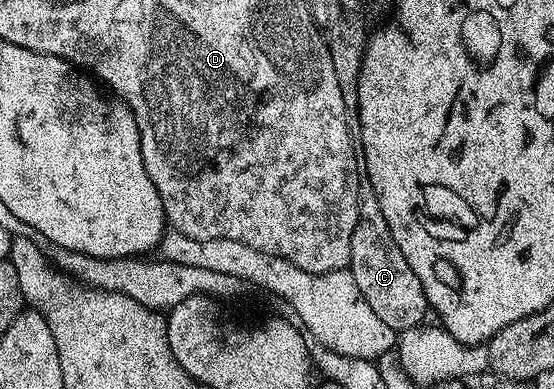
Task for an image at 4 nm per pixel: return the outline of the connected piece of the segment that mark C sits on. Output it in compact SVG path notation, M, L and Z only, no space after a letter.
M366 180L359 184L359 211L357 228L353 228L349 269L369 308L373 308L373 312L377 312L377 316L385 320L389 328L402 332L420 325L426 319L423 317L429 314L429 307L425 288L421 288L421 280L413 276L413 268L409 268L405 256L401 256L401 248L397 248L397 240L393 240L393 232L389 232L389 224L385 224L381 204Z

